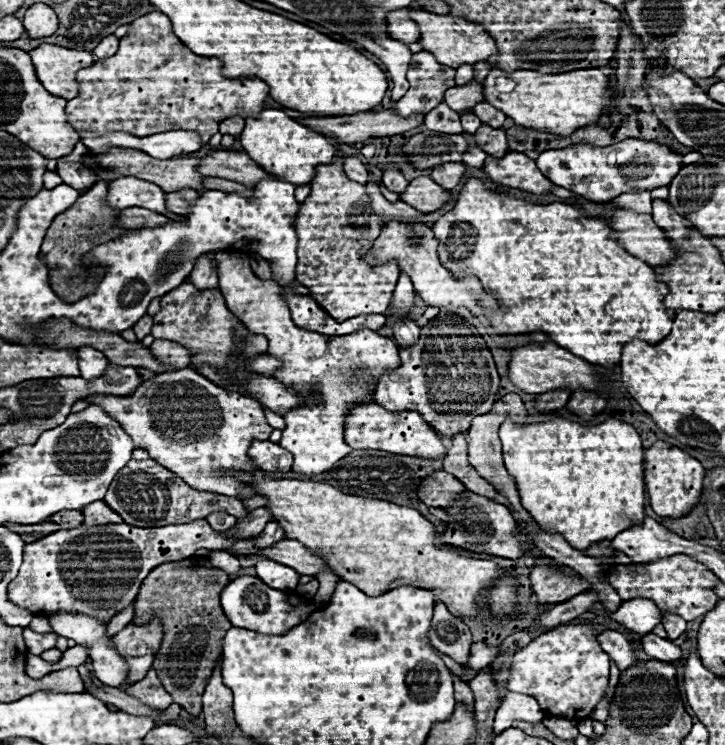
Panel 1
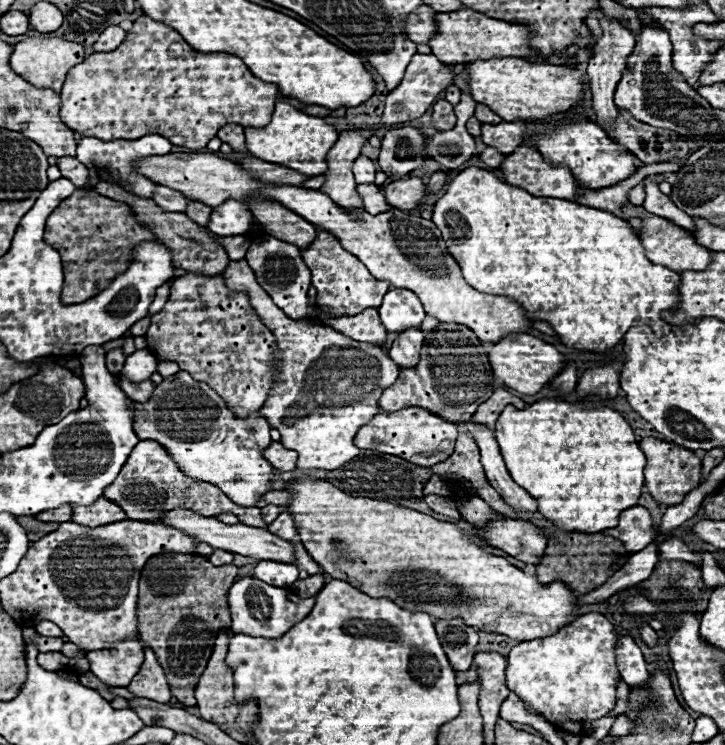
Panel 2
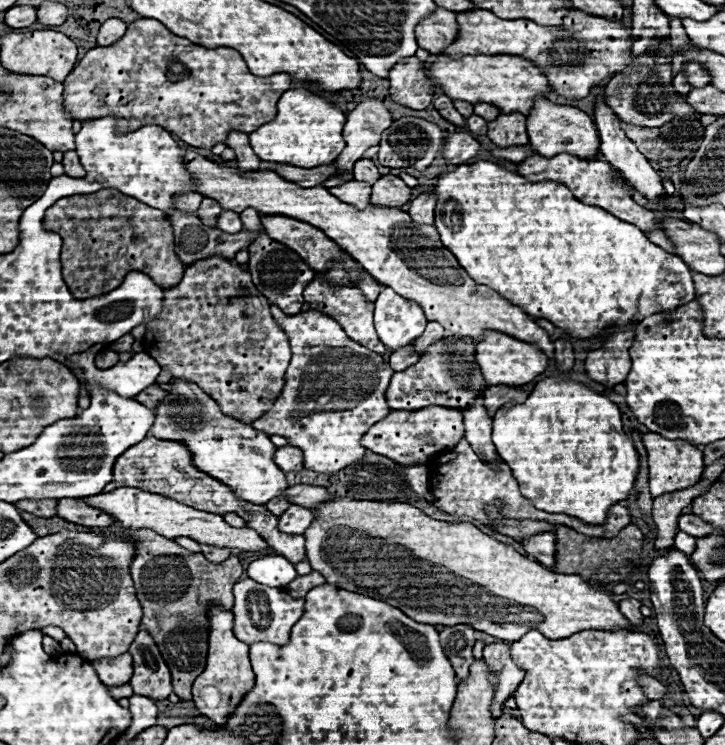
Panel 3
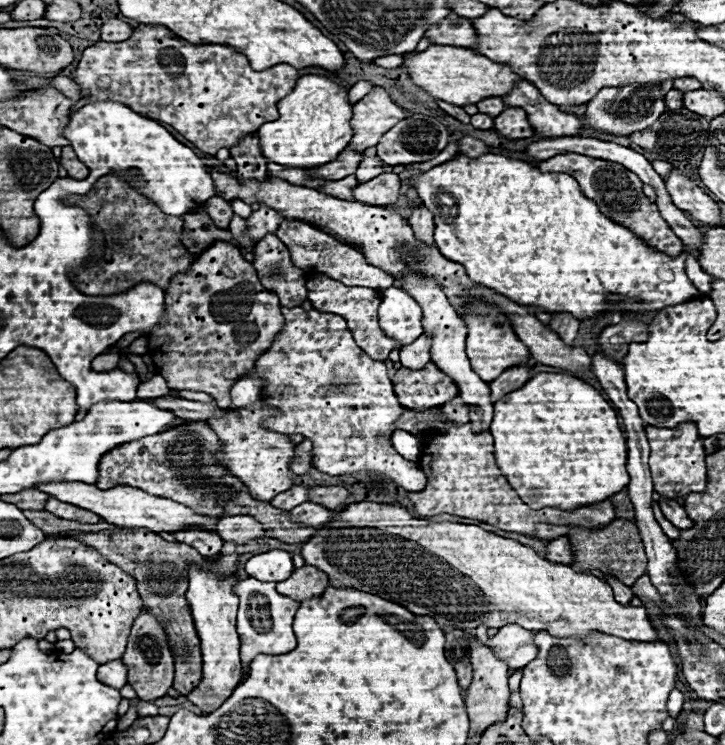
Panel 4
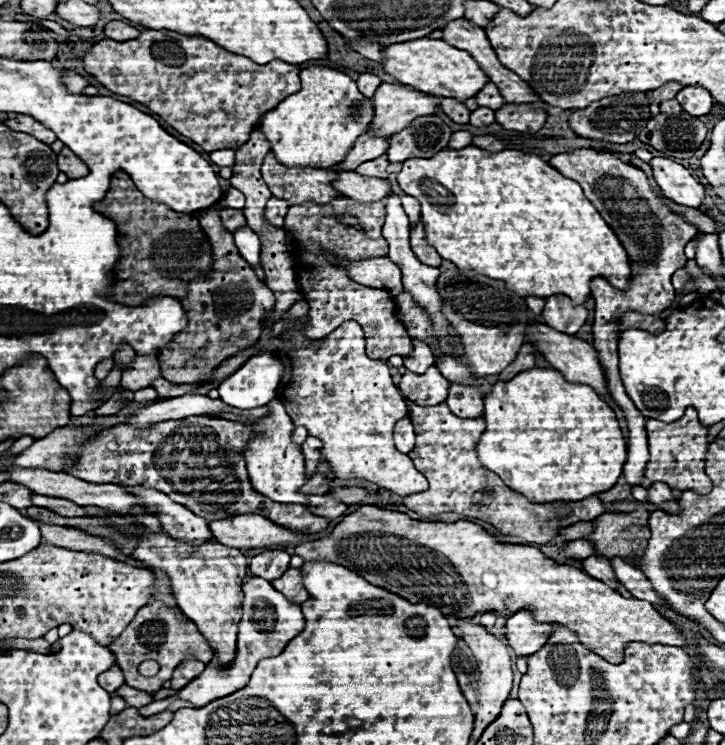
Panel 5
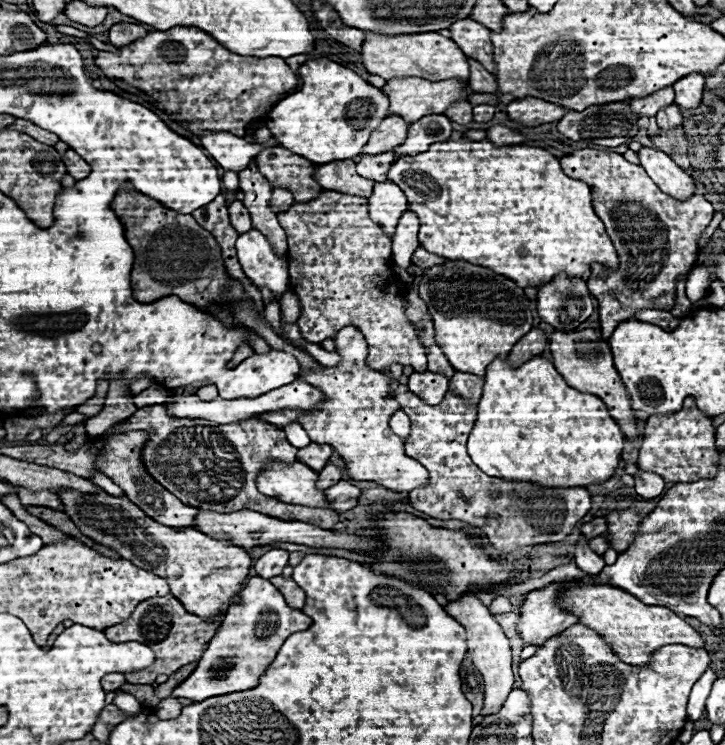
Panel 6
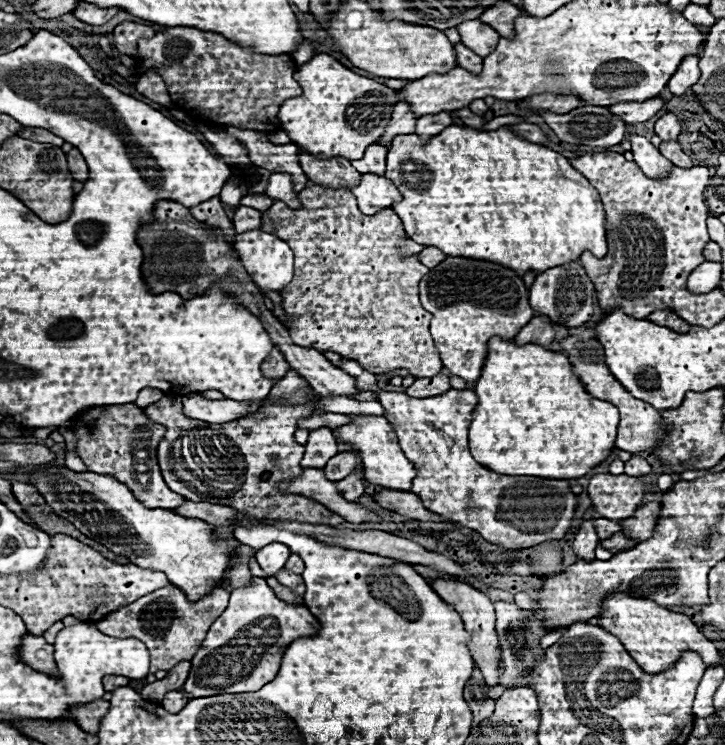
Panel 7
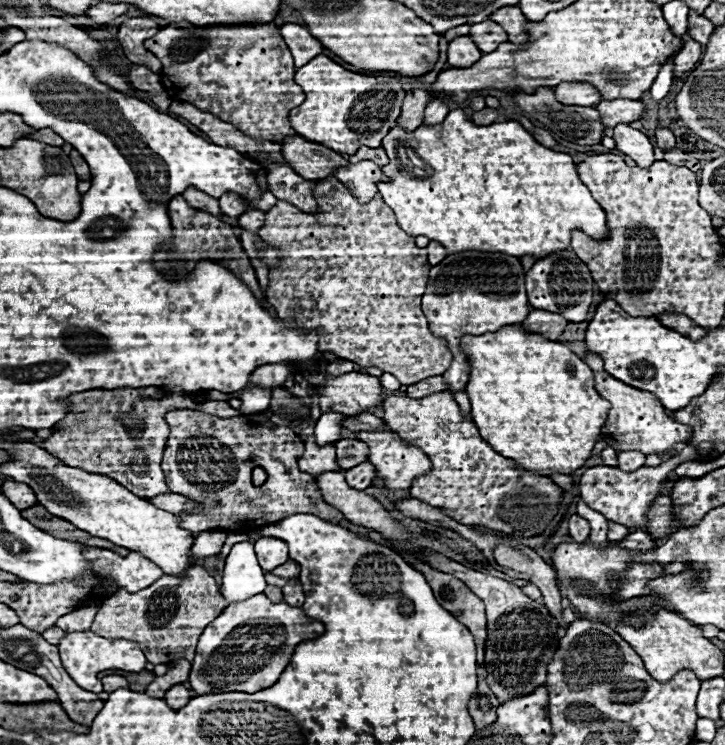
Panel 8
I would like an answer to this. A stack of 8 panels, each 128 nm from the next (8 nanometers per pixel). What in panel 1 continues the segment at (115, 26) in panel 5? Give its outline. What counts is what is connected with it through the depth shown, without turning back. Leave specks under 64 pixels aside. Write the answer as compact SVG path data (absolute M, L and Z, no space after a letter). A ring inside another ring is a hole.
M114 34L106 36L96 48L94 48L94 56L96 58L108 58L108 56L114 56L114 52L118 50L118 38Z

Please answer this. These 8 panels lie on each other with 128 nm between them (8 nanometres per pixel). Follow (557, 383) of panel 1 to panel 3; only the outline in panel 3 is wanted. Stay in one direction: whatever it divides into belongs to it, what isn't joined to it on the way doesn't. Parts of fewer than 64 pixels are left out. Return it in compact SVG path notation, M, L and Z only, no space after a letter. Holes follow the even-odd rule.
M490 330L484 334L484 340L478 340L474 344L474 356L476 364L488 384L510 384L510 386L524 386L532 382L538 374L542 374L548 366L548 358L534 346L526 344L522 340L516 340L504 332Z

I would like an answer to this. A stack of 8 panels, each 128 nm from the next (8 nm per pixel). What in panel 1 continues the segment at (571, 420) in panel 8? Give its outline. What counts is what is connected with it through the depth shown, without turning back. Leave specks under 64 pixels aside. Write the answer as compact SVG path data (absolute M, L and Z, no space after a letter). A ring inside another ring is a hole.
M512 418L500 426L504 466L514 476L522 506L546 530L562 534L576 550L588 548L598 540L612 540L618 532L642 522L644 518L644 478L642 478L642 440L634 426L608 418L600 424L582 426L566 418L554 418L538 424L512 424Z

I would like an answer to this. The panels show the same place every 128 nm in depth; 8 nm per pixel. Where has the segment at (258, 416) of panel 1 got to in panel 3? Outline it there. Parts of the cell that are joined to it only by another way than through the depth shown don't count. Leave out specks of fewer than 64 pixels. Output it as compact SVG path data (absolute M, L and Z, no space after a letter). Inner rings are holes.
M172 380L174 390L168 392L168 398L154 410L156 422L150 428L148 436L162 440L182 440L194 458L194 464L218 478L222 484L230 486L232 492L252 504L266 504L274 496L282 496L288 488L284 472L274 464L274 452L278 450L270 436L242 424L240 420L226 416L218 410L216 402L206 396L196 384L184 380Z

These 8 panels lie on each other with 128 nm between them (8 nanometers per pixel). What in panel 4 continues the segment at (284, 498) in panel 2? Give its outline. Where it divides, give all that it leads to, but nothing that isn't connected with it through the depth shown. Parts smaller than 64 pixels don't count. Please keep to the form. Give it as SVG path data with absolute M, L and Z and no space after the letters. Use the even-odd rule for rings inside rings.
M316 486L310 490L310 500L316 504L324 504L330 510L336 510L346 502L350 492L342 486Z

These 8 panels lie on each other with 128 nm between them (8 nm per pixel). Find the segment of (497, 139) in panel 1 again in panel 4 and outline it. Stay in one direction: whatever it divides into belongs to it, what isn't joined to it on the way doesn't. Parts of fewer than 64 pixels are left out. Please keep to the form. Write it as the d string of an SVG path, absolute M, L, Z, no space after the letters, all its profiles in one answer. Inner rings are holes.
M504 108L494 118L494 128L500 136L506 136L510 140L522 140L534 136L534 130L528 122L528 116L522 108Z

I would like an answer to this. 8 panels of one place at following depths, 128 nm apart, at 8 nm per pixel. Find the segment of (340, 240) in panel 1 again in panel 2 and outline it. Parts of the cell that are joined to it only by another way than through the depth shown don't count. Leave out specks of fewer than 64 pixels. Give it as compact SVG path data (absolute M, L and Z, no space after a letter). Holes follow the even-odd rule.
M362 126L362 128L350 128L344 130L334 144L334 148L328 152L328 170L326 170L326 182L320 188L320 192L328 194L338 206L348 210L362 210L362 202L356 194L356 182L350 164L360 156L364 142L376 134L376 126ZM318 228L314 244L310 244L306 250L300 250L300 254L312 272L312 286L318 292L318 306L336 316L354 316L366 308L378 308L378 304L382 304L382 296L390 290L388 282L370 276L366 266L358 258L350 256L350 252L346 252L338 240L334 240L334 236L322 232L322 228Z

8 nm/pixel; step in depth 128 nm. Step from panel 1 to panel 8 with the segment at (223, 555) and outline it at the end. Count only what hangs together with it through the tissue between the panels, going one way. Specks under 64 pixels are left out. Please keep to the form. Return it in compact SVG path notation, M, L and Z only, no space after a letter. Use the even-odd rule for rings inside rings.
M118 388L114 392L86 390L66 398L66 404L70 412L52 428L52 436L42 442L46 452L68 466L106 474L142 498L168 492L160 462L170 434L164 420L166 412L170 412L170 396L160 400L144 398L136 388Z

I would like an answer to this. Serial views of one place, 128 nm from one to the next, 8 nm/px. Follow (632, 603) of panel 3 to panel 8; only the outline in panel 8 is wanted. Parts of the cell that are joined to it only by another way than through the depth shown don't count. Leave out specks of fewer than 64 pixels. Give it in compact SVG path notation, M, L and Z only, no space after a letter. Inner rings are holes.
M574 514L574 516L568 518L568 532L576 542L584 542L588 538L588 534L590 534L590 526L582 516Z

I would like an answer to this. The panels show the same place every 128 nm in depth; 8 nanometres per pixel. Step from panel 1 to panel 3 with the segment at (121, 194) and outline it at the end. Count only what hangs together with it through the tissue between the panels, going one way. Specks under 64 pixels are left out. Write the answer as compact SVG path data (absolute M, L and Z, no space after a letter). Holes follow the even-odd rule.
M184 194L176 202L176 210L180 210L180 212L196 212L200 202L202 202L202 198L204 196L198 196L198 194Z

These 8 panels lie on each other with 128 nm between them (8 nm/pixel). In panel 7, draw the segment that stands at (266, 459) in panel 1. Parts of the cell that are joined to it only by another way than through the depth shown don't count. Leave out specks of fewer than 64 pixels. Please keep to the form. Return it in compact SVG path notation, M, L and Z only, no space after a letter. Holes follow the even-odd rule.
M318 428L310 430L308 442L306 442L306 452L302 458L302 468L324 468L326 462L338 452L336 448L336 438L330 428Z

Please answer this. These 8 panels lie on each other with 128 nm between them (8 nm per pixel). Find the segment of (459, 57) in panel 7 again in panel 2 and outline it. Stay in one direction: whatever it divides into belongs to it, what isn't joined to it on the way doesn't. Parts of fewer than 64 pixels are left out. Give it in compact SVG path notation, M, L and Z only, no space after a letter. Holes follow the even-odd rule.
M478 104L476 106L476 114L474 114L480 122L490 122L490 124L498 124L502 122L502 118L498 114L494 114L490 108L486 108L484 104Z

